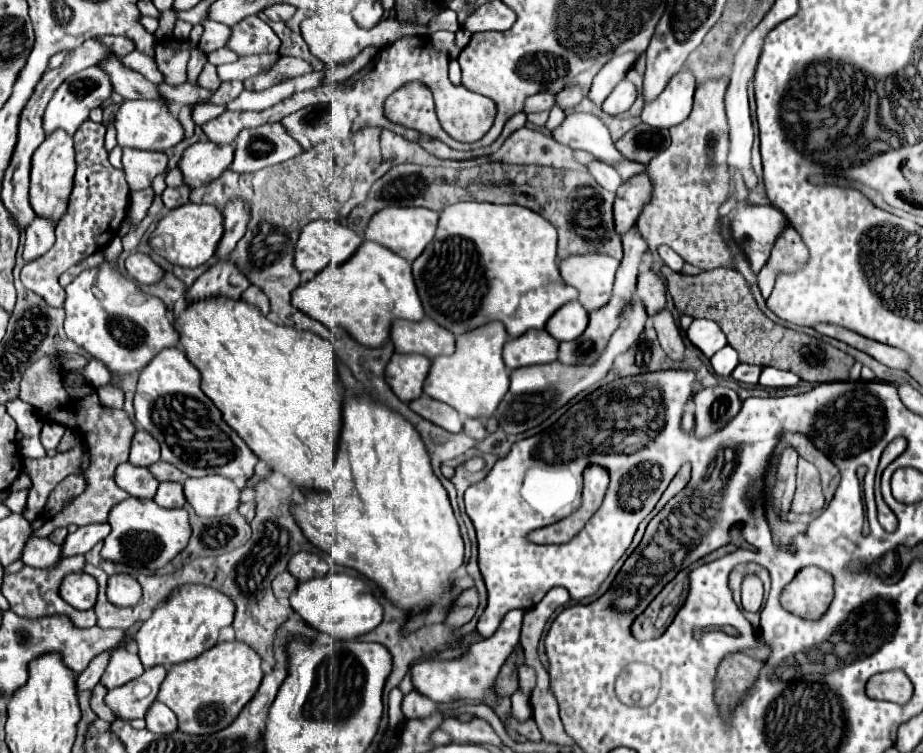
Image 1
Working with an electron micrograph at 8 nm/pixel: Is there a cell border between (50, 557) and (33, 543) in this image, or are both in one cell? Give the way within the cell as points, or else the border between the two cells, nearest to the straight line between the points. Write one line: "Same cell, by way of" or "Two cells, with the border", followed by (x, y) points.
Same cell, by way of (49, 554)

